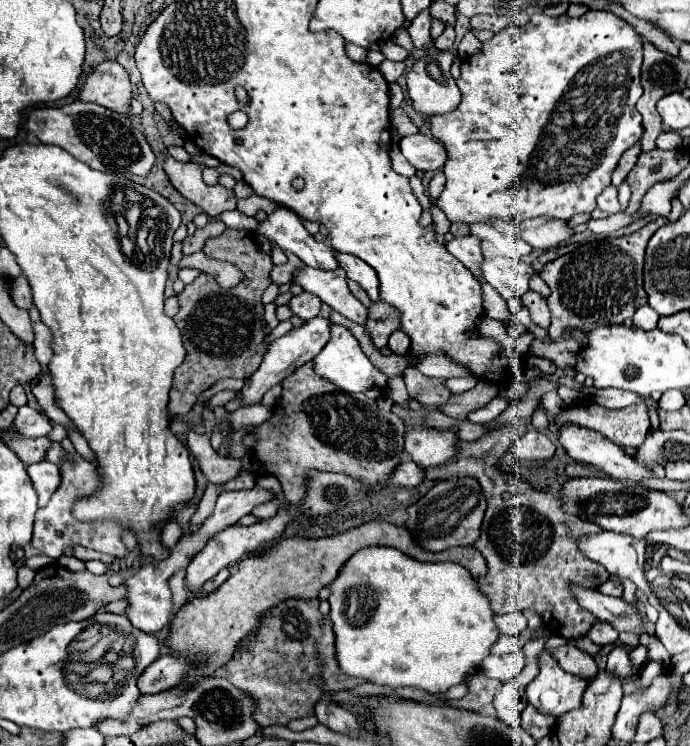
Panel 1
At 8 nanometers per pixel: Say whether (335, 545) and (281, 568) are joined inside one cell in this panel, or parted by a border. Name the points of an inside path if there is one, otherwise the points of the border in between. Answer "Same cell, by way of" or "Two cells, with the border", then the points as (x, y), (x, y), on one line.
Same cell, by way of (304, 563)

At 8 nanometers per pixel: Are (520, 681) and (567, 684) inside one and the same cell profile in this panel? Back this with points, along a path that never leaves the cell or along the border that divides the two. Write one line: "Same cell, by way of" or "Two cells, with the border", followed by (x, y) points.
Two cells, with the border (529, 705), (526, 696), (526, 688), (530, 683), (533, 682), (534, 678), (536, 678), (537, 676), (538, 654), (542, 653), (545, 649)

